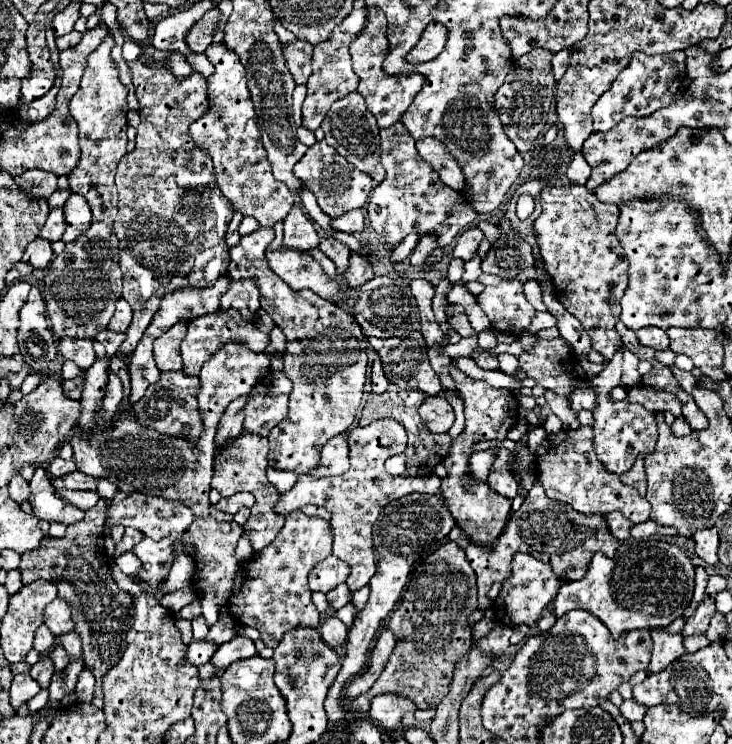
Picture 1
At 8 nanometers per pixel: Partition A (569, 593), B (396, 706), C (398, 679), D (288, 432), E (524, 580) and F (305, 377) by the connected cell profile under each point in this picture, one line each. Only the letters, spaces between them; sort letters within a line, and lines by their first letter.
A
B
C
D F
E

